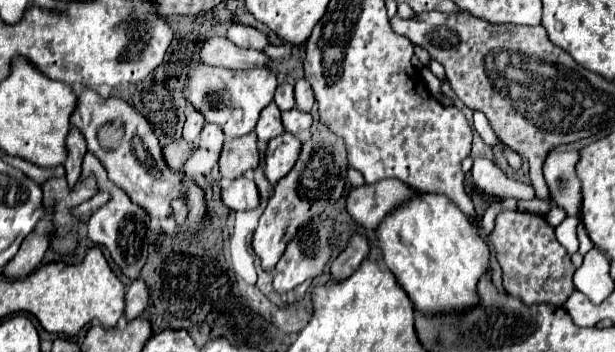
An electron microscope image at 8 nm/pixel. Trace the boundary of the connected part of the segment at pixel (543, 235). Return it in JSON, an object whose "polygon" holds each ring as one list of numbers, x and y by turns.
{"polygon":[[502,211,496,217,496,227,488,237,496,249,496,259,504,271,504,287,512,297,518,297,526,305,562,305,574,291,574,267,570,263,570,255,558,243,554,229,546,223,542,215,526,211]]}

